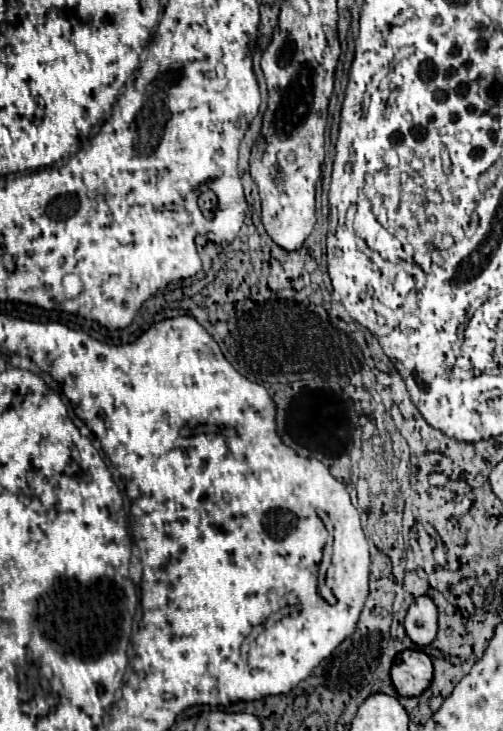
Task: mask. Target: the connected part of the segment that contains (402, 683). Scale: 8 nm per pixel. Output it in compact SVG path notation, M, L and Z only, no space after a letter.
M404 650L392 666L392 684L400 696L420 696L432 680L432 662L422 650Z

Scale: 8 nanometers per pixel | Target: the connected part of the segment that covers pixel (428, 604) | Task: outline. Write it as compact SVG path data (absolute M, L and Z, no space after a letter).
M420 596L412 602L412 606L408 608L406 620L404 620L404 628L408 638L416 644L416 646L430 646L436 638L436 630L438 630L438 610L434 606L434 602L428 596Z

